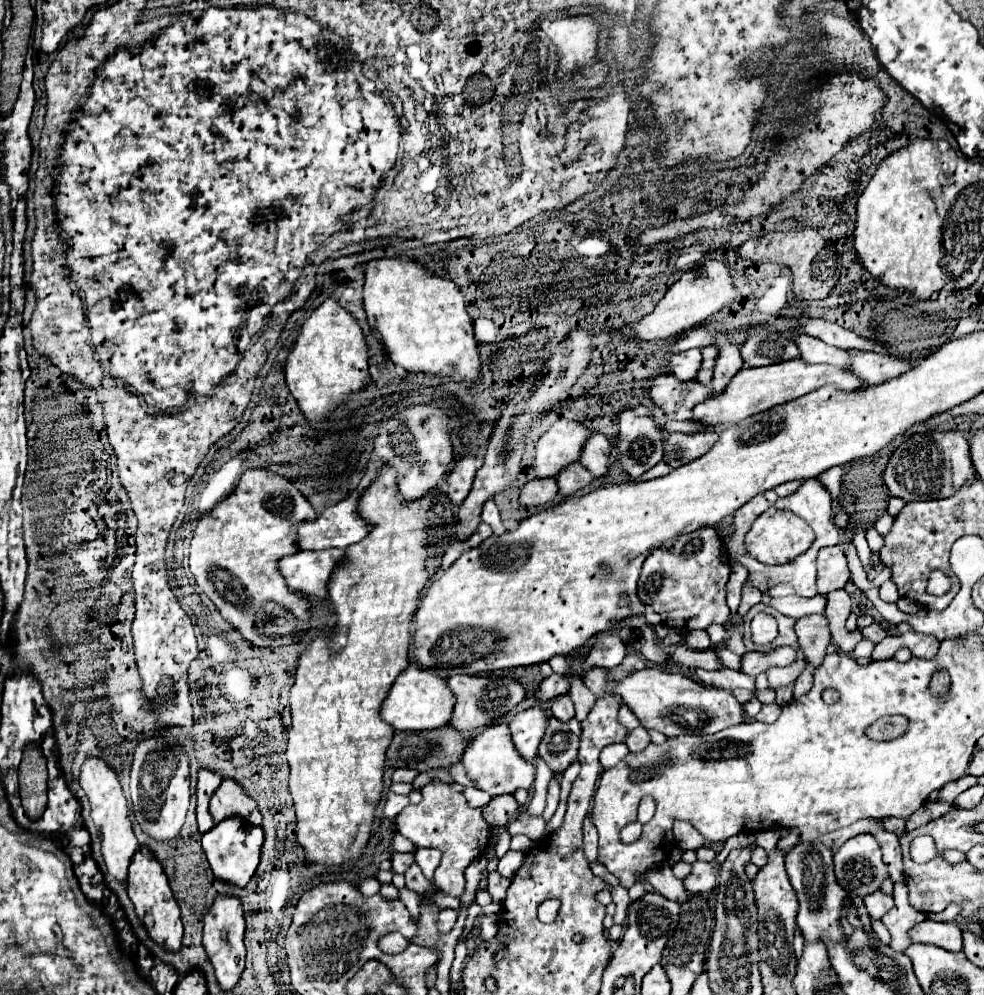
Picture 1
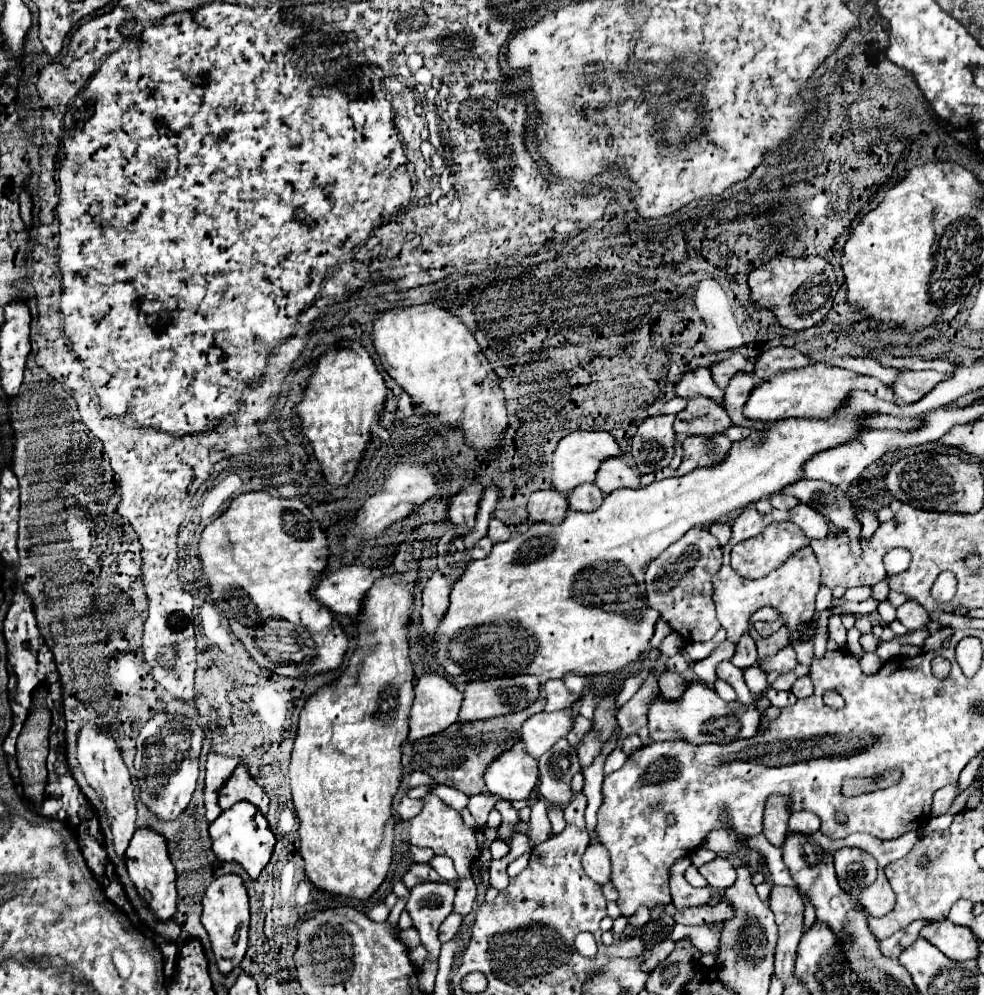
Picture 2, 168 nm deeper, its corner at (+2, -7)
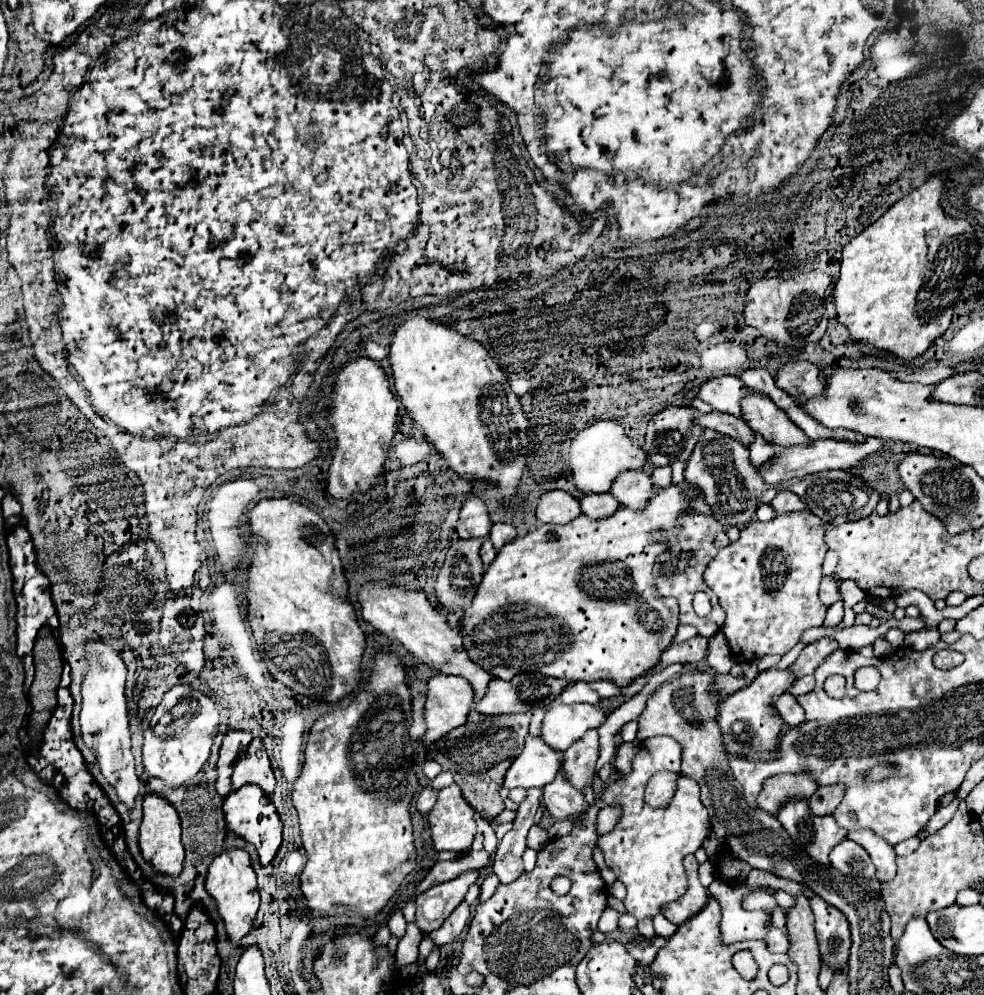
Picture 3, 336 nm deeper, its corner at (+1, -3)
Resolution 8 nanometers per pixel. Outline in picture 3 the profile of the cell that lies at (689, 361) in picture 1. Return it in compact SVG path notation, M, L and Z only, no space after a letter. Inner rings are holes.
M719 375L699 385L697 397L721 413L741 415L739 401L741 395L745 395L745 391L745 385L735 375Z

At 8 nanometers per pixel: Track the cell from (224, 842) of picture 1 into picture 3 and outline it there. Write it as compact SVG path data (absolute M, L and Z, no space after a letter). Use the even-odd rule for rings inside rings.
M245 785L239 791L233 791L229 797L225 797L223 813L225 813L227 831L235 833L235 835L243 837L247 843L251 843L259 853L261 865L269 865L281 845L281 821L279 821L279 815L275 811L269 795L265 795L259 787Z

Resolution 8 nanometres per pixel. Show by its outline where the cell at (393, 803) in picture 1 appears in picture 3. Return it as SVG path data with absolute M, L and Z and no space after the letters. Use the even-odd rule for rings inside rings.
M425 787L425 789L419 793L419 797L417 797L417 803L415 803L417 811L419 811L421 815L427 815L427 813L433 809L435 799L437 799L437 791L431 789L431 787Z

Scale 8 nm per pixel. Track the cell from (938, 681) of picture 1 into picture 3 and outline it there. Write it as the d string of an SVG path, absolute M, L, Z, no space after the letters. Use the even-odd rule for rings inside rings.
M939 651L939 653L935 653L935 657L933 657L933 663L935 663L935 667L939 667L939 669L951 669L951 667L955 667L955 665L959 665L963 659L961 659L961 653L955 653L955 651Z

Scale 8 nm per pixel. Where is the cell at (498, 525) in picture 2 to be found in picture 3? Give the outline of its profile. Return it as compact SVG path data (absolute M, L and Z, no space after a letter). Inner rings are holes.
M493 523L491 531L489 531L489 539L495 545L495 549L499 549L501 545L505 545L505 541L515 539L515 527L509 523Z

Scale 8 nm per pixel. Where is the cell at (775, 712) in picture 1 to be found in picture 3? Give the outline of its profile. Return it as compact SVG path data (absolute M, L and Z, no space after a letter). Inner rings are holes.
M783 693L777 699L775 709L777 709L777 713L783 717L783 721L787 725L797 725L797 723L803 723L805 721L805 715L803 715L801 707L795 703L795 697L789 695L789 693Z

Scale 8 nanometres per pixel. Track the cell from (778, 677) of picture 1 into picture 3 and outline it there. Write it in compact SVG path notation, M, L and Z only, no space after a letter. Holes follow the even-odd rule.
M819 639L815 643L809 643L803 651L801 651L797 660L789 667L789 671L793 673L795 681L805 677L805 675L811 675L817 667L817 663L821 663L823 655L829 655L829 651L835 651L839 649L839 643L835 639Z

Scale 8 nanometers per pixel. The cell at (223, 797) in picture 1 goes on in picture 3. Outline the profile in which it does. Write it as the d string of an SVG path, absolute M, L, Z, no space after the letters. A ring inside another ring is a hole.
M253 739L245 755L237 761L233 775L231 775L231 791L237 791L243 785L257 785L261 787L267 795L273 793L275 789L275 777L265 753L265 747L261 739Z

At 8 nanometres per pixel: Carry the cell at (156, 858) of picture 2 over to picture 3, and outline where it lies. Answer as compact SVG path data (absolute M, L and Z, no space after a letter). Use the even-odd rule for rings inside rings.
M147 795L143 801L143 821L139 827L139 849L143 859L161 875L179 877L183 865L183 845L181 845L181 825L177 813L165 799L157 795Z

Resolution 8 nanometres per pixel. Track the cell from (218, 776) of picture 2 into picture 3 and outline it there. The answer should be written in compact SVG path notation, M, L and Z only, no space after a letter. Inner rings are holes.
M229 731L223 739L221 751L219 751L219 761L217 761L217 793L221 797L227 797L231 793L231 773L233 773L233 763L241 757L241 753L247 751L251 743L251 733L247 731Z

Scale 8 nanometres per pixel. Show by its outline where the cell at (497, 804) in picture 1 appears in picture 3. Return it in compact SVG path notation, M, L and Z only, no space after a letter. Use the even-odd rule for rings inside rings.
M531 711L517 715L479 715L475 719L469 717L465 725L435 741L427 751L427 757L437 761L443 771L449 769L453 773L453 779L461 787L467 803L487 821L491 821L505 809L503 799L499 797L499 789L509 763L513 763L513 759L521 753L523 741L529 731L529 721Z

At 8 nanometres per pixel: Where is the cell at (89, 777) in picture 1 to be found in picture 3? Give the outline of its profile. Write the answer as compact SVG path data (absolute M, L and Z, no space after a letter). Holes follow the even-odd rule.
M91 643L87 645L89 651L89 671L85 675L81 693L81 739L93 751L103 777L115 787L119 801L131 811L135 807L135 799L139 793L139 779L133 767L131 755L131 737L129 737L129 719L127 719L127 705L125 705L125 675L127 667L117 651L107 645Z

